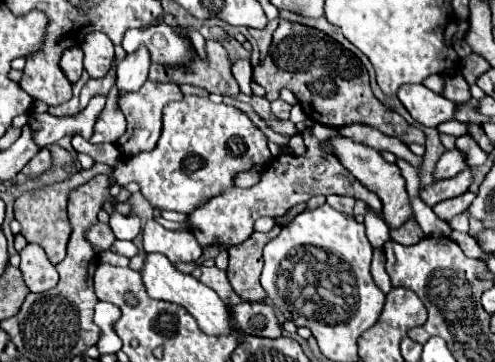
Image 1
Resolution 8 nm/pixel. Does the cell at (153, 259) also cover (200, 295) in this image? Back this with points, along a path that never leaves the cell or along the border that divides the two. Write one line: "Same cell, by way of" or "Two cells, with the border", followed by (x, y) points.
Same cell, by way of (154, 260), (177, 289)

